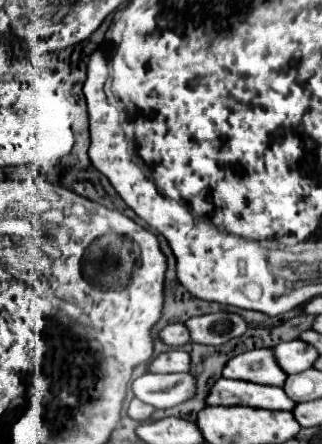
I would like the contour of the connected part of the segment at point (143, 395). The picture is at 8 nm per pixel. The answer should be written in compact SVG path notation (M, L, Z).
M145 373L133 381L133 393L157 409L175 407L195 397L197 379L193 373Z

